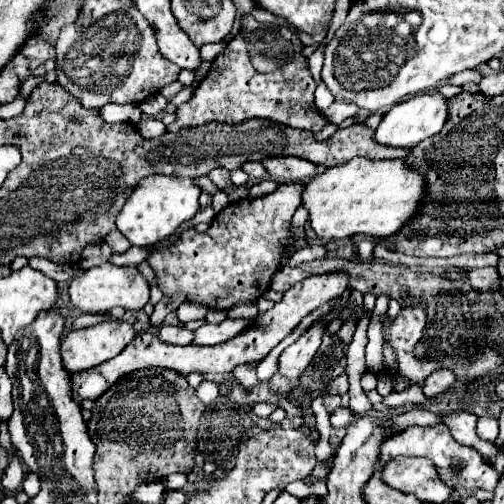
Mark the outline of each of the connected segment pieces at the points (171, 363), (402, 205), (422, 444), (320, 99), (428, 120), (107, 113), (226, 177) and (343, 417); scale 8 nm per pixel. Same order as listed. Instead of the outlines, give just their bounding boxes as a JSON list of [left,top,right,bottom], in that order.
[[70,272,348,404],[302,158,426,242],[380,424,500,490],[316,82,334,110],[374,90,448,148],[100,102,142,124],[208,168,232,190],[330,408,352,428]]

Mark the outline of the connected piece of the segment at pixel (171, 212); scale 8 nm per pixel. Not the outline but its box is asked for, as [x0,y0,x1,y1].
[116,174,200,246]

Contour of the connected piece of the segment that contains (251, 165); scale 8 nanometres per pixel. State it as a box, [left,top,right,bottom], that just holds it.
[242,162,266,178]

